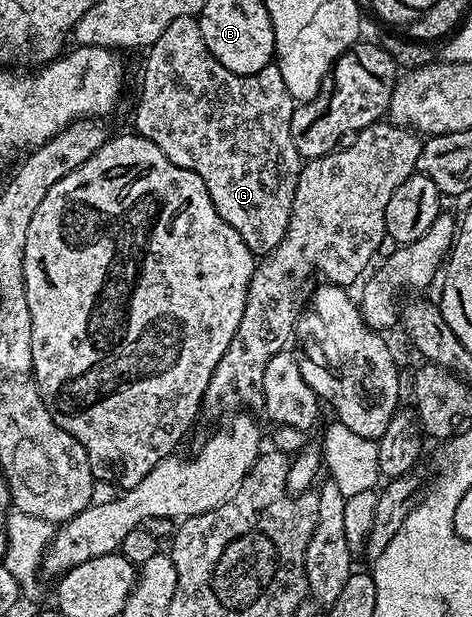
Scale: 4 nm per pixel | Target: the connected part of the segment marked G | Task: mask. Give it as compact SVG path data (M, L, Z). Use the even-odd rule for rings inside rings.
M181 16L176 18L176 22L170 23L168 30L164 30L164 34L160 34L160 38L156 38L156 42L148 49L145 56L146 65L142 68L142 89L138 92L138 105L134 108L133 131L148 142L160 146L160 154L164 154L164 158L168 158L176 166L180 166L184 170L192 170L196 174L200 174L200 178L204 178L204 186L208 186L208 194L212 198L220 218L224 218L224 222L228 222L228 226L232 226L232 230L236 230L236 234L240 234L240 238L244 238L244 246L248 246L250 252L255 254L274 252L280 246L280 242L288 230L298 176L302 173L304 163L303 157L298 155L296 146L292 142L292 114L296 107L296 101L292 94L288 94L288 86L284 86L284 77L280 75L277 63L272 62L268 66L264 66L264 70L251 76L241 76L228 70L208 50L204 38L200 34L197 19L192 16Z

